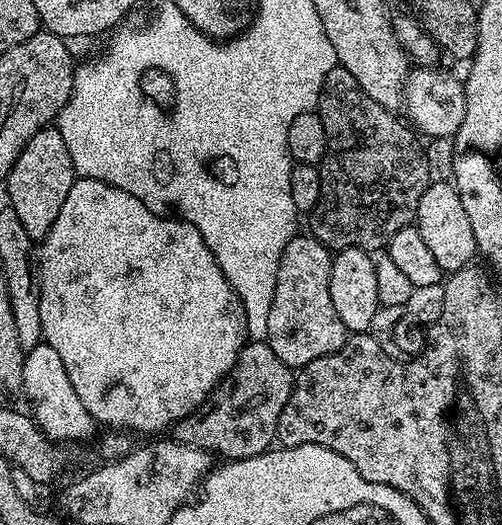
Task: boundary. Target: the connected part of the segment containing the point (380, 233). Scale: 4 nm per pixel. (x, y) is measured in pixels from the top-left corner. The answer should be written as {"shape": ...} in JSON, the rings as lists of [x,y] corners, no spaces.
{"shape":[[[337,67],[326,75],[320,92],[318,112],[326,129],[328,152],[318,166],[322,179],[322,195],[318,195],[318,203],[310,214],[311,236],[333,251],[383,250],[388,240],[398,231],[402,231],[402,227],[415,222],[418,199],[422,199],[422,191],[426,191],[430,183],[427,152],[422,145],[420,149],[416,142],[417,134],[403,120],[400,122],[393,110],[374,103],[374,99],[370,99],[370,95],[366,95],[366,91],[358,87],[354,75],[350,75],[350,71],[345,69]]]}

